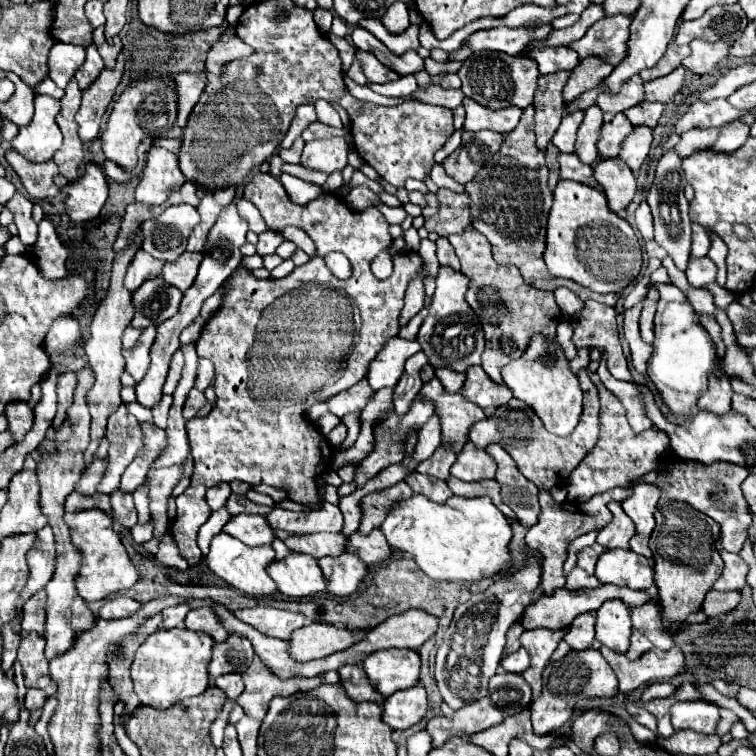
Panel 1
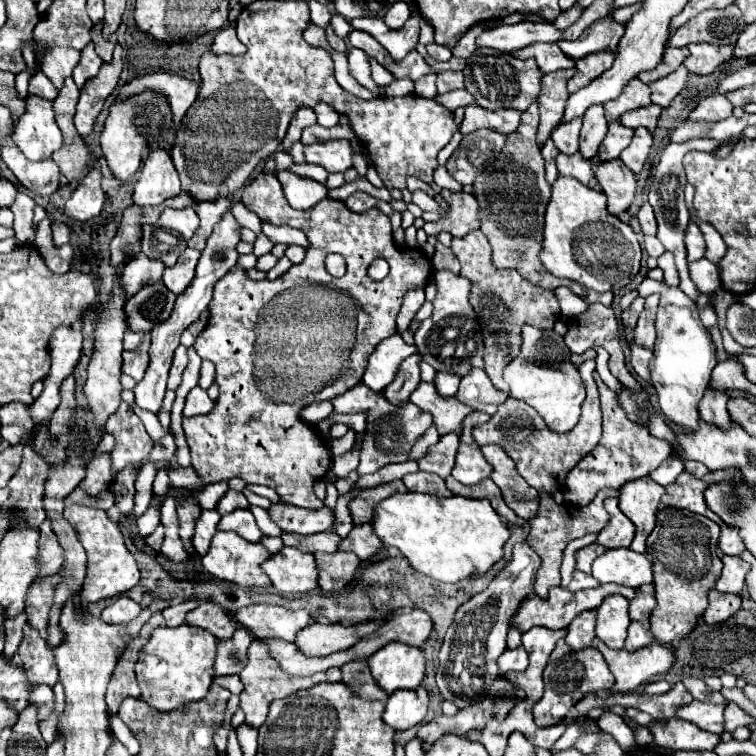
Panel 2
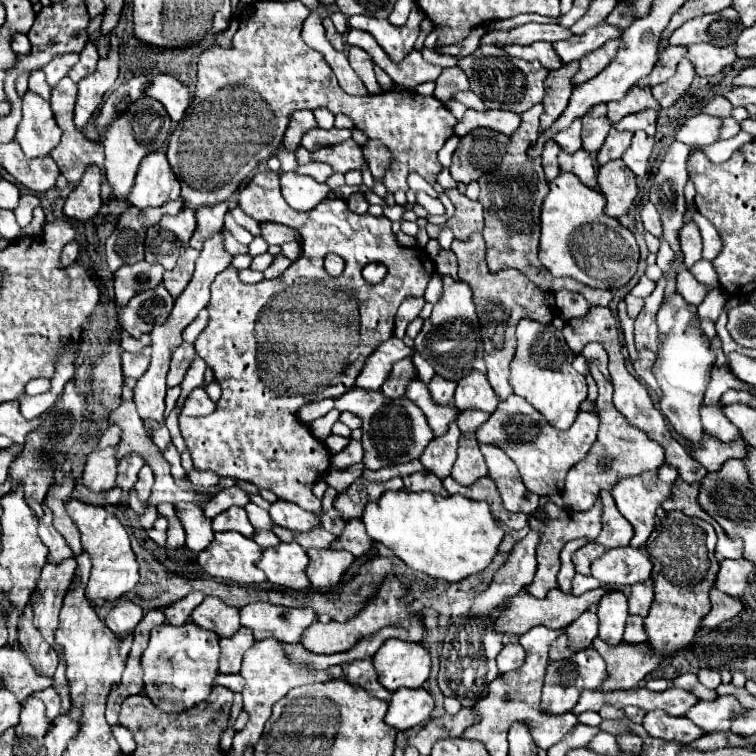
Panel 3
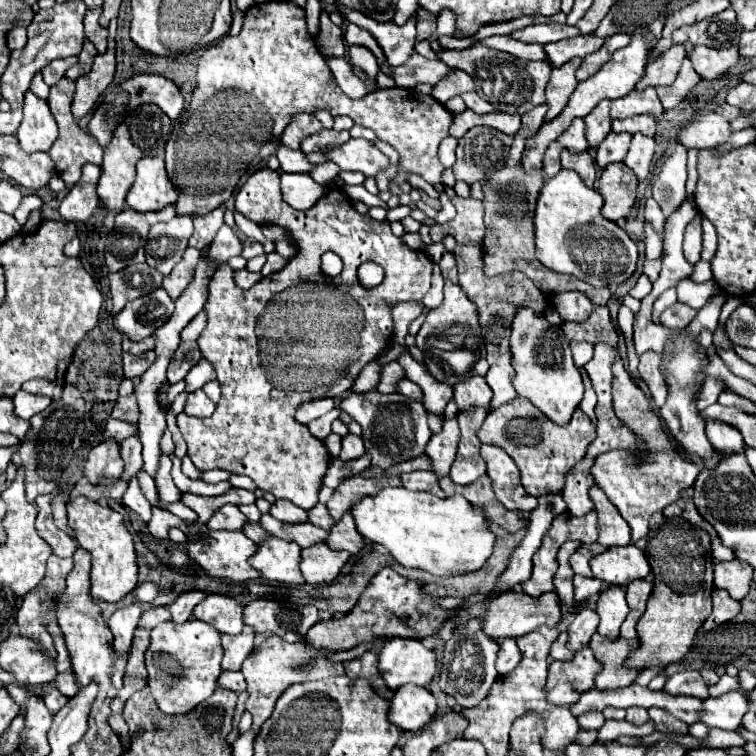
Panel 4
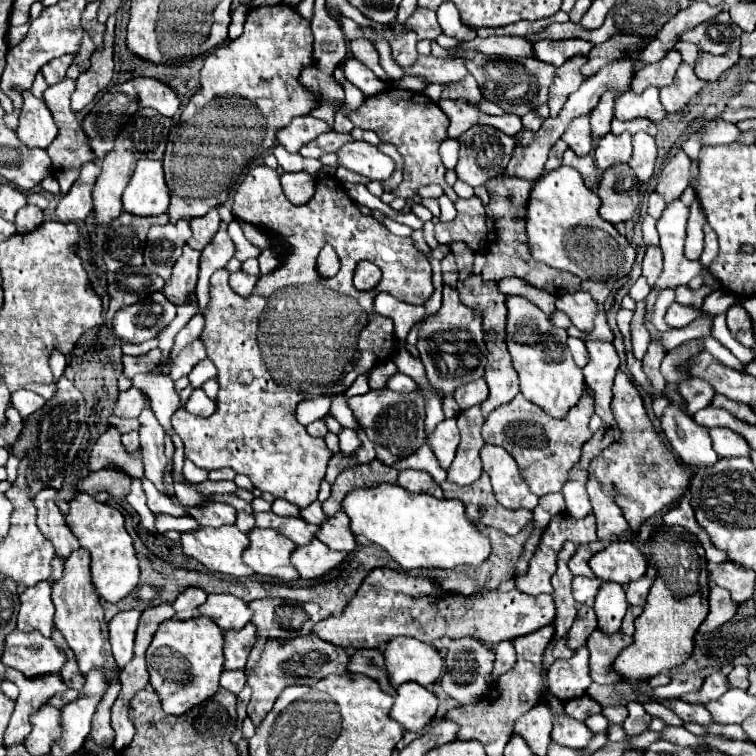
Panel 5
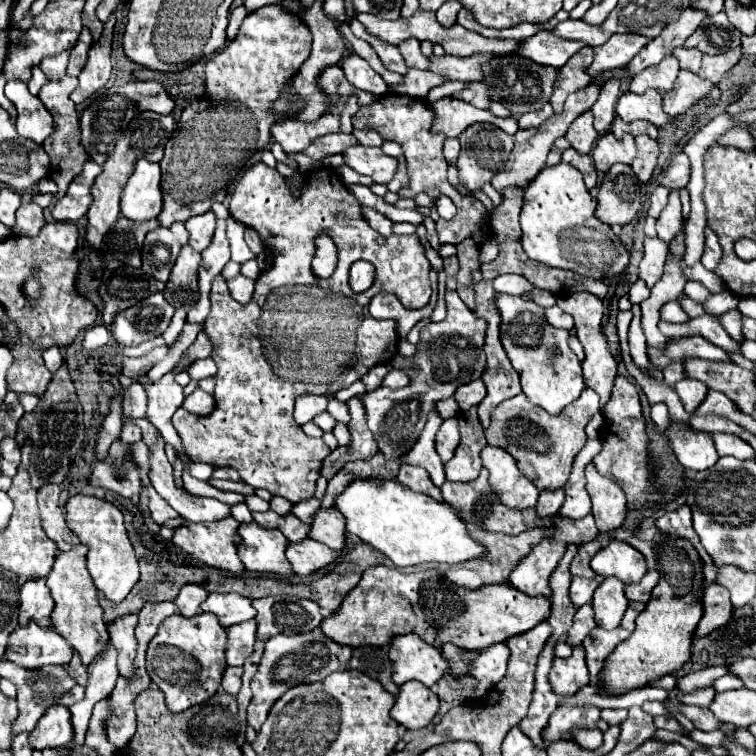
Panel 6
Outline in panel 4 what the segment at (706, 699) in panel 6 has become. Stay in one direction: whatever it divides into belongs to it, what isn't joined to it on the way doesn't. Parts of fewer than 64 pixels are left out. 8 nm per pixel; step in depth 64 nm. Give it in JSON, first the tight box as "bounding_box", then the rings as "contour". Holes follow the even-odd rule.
{"bounding_box":[708,674,748,699],"contour":[[[724,674],[724,676],[720,678],[720,682],[714,684],[714,686],[710,686],[708,690],[710,690],[710,696],[720,696],[720,694],[726,694],[726,692],[730,692],[730,690],[740,690],[740,694],[744,694],[744,697],[748,699],[748,692],[744,692],[744,688],[740,688],[738,682],[736,682],[734,678],[730,678],[728,674]]]}

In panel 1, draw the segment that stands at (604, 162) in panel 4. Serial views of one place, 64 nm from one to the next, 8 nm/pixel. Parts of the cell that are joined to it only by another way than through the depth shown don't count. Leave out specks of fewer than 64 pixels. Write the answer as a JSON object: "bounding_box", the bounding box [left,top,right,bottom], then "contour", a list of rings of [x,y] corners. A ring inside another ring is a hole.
{"bounding_box":[598,114,632,158],"contour":[[[616,114],[612,122],[604,124],[600,130],[600,140],[598,140],[598,152],[602,158],[616,158],[620,144],[624,138],[632,132],[632,124],[624,114]]]}

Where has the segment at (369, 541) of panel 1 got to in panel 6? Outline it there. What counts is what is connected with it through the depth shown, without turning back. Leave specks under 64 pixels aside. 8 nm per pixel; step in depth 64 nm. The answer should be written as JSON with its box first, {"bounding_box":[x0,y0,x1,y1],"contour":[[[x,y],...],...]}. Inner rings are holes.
{"bounding_box":[308,508,346,552],"contour":[[[320,508],[308,536],[340,552],[346,548],[346,520],[336,508],[332,510]]]}

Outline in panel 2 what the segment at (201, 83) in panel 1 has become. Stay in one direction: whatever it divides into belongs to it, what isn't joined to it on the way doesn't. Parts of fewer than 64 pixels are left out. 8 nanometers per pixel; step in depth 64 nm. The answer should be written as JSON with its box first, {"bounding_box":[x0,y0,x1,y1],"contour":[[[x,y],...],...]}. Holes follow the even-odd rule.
{"bounding_box":[118,72,200,126],"contour":[[[158,72],[158,74],[148,74],[142,78],[136,78],[132,82],[128,82],[122,90],[118,100],[128,98],[136,92],[142,90],[158,90],[158,92],[166,92],[168,94],[168,102],[174,114],[174,124],[178,126],[182,122],[182,118],[186,116],[188,108],[194,104],[198,90],[200,90],[200,82],[194,82],[190,78],[184,76],[176,76],[176,74],[166,74],[166,72]]]}

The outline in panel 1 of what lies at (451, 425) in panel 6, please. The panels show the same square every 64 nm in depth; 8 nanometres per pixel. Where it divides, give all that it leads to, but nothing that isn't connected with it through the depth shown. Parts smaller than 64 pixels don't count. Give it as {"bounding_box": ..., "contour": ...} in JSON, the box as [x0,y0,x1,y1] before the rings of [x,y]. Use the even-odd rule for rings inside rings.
{"bounding_box":[416,448,456,480],"contour":[[[438,448],[428,460],[424,460],[416,470],[420,474],[426,474],[426,476],[434,476],[434,478],[440,478],[440,480],[448,480],[450,476],[450,466],[454,464],[456,460],[456,454],[454,450],[448,450],[448,448]]]}

